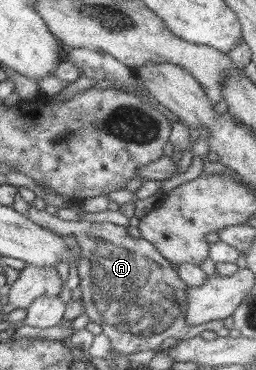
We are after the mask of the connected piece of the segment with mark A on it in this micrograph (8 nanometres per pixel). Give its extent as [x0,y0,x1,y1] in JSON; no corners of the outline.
[26,205,228,354]

